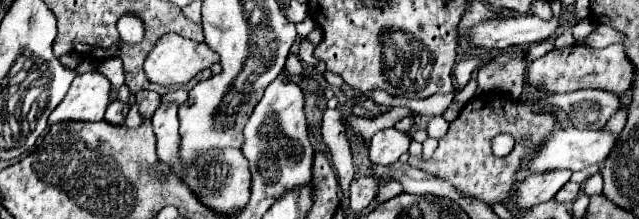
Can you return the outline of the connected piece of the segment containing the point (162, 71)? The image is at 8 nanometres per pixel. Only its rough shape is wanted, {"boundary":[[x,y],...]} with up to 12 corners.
{"boundary":[[163,34],[145,60],[161,86],[189,82],[219,62],[205,42]]}

